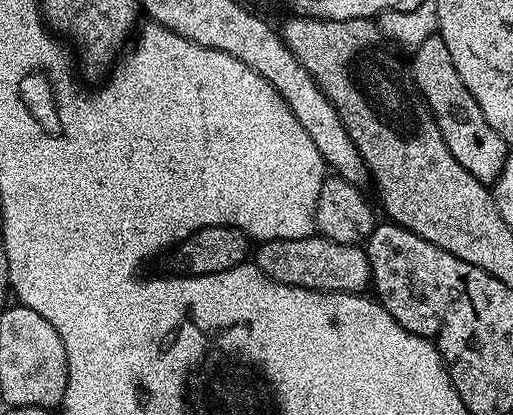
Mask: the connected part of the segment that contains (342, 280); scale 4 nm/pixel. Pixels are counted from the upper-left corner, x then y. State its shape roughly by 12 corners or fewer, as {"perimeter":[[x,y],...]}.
{"perimeter":[[313,234],[265,239],[254,263],[274,282],[365,291],[368,253]]}

